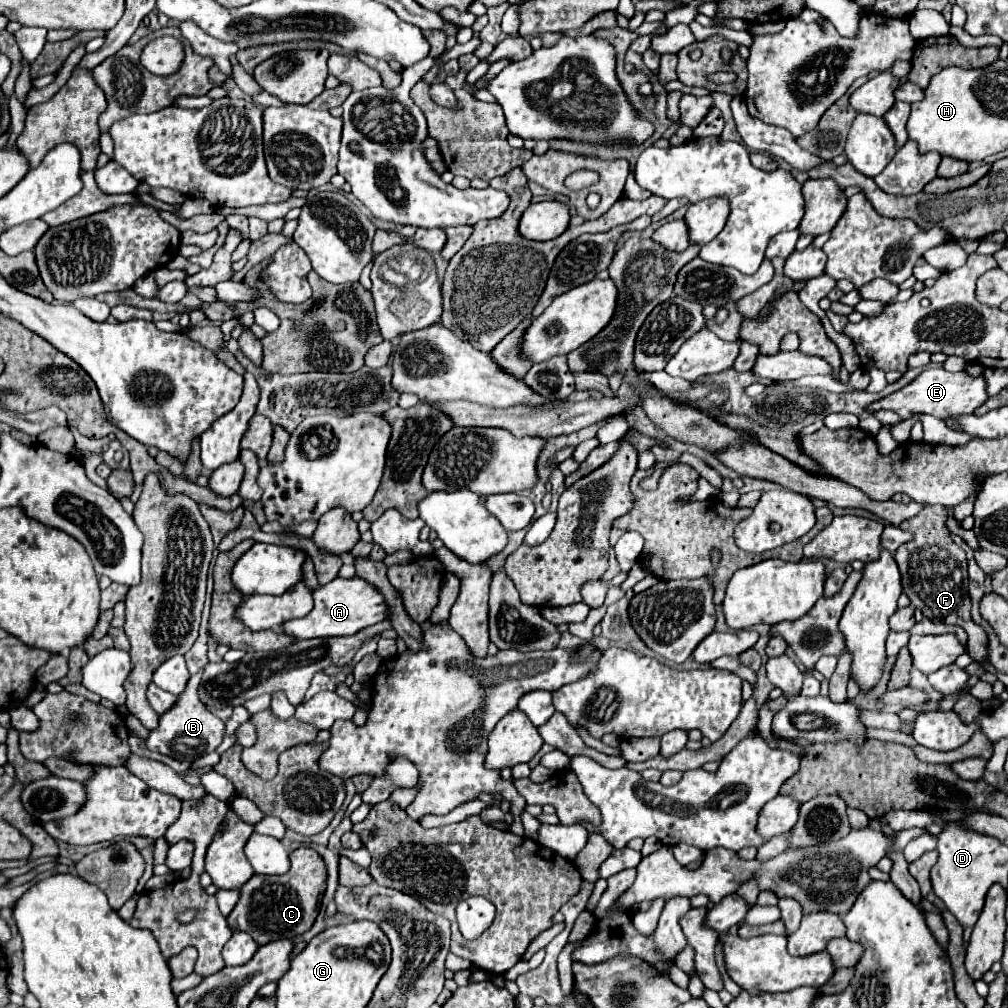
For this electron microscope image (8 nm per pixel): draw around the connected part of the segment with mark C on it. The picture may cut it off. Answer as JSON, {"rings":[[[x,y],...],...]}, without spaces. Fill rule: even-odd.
{"rings":[[[299,847],[291,853],[291,869],[283,875],[253,875],[243,887],[235,909],[229,913],[227,923],[233,931],[245,931],[257,945],[267,945],[277,939],[297,939],[311,929],[319,901],[325,893],[325,863],[309,847]]]}

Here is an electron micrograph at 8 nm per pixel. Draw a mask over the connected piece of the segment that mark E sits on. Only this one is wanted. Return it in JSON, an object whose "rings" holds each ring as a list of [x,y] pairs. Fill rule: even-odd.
{"rings":[[[943,367],[939,369],[925,369],[913,383],[903,387],[901,391],[875,401],[867,411],[877,411],[877,409],[891,409],[895,411],[901,419],[911,417],[913,413],[927,413],[935,417],[949,417],[949,415],[959,415],[959,413],[973,413],[977,407],[981,407],[989,399],[987,393],[987,381],[985,373],[981,375],[971,375],[967,371],[957,371],[951,373]]]}

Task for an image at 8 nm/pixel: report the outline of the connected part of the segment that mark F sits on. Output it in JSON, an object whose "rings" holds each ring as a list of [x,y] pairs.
{"rings":[[[929,505],[917,517],[905,519],[899,527],[913,533],[907,545],[895,551],[895,561],[901,571],[903,593],[911,599],[927,619],[945,625],[961,625],[967,631],[967,653],[973,660],[987,661],[988,638],[981,627],[971,621],[971,601],[967,593],[967,559],[965,551],[959,549],[949,537],[947,529],[947,509],[943,505]]]}

